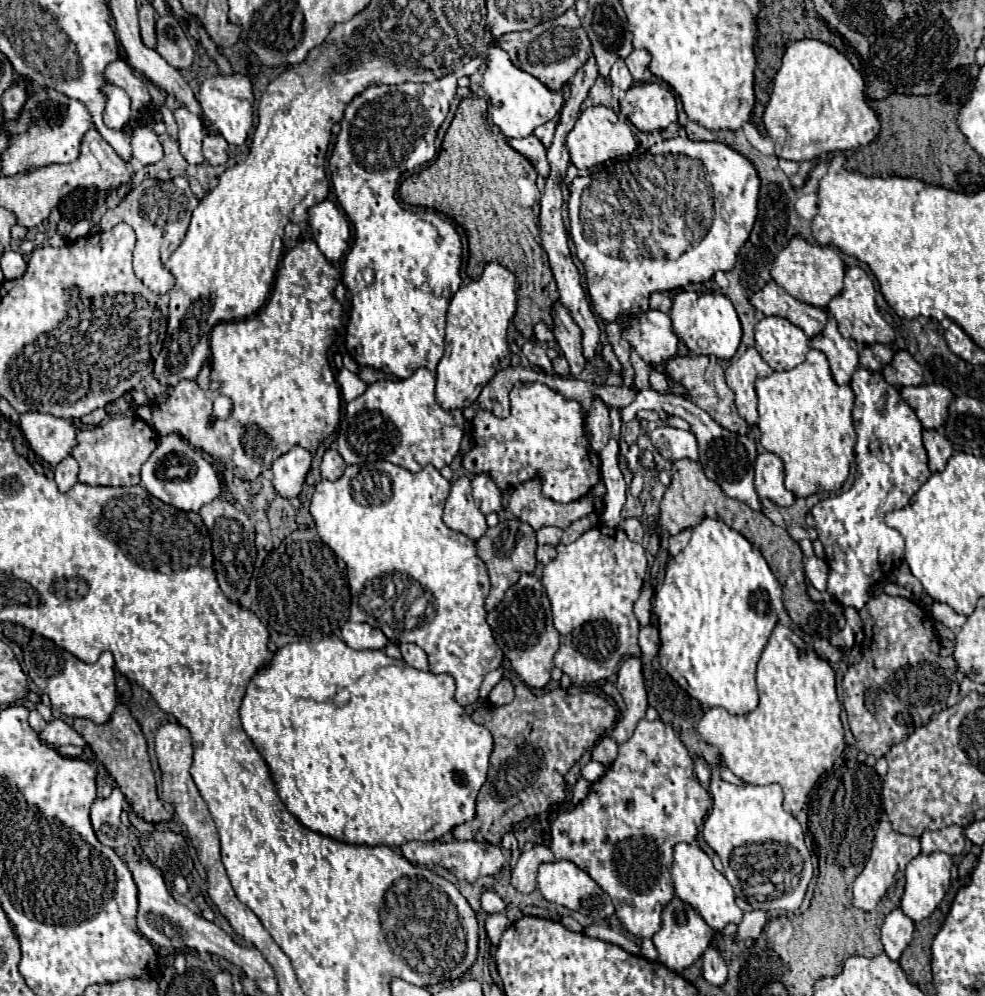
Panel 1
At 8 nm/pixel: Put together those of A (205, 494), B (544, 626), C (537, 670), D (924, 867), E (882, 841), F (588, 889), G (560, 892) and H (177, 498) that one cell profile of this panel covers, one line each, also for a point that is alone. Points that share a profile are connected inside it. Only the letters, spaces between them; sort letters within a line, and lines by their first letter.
A H
B C
D
E
F G

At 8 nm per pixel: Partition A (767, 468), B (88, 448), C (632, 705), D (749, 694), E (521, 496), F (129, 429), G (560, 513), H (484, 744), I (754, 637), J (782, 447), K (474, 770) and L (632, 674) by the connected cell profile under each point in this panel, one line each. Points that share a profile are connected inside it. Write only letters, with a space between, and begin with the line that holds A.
A
B F
C L
D I
E G
H K
J

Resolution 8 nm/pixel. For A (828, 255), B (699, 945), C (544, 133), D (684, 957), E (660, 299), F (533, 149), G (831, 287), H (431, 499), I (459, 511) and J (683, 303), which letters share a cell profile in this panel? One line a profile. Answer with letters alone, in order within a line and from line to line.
A G
B D
C
E
F
H
I
J

